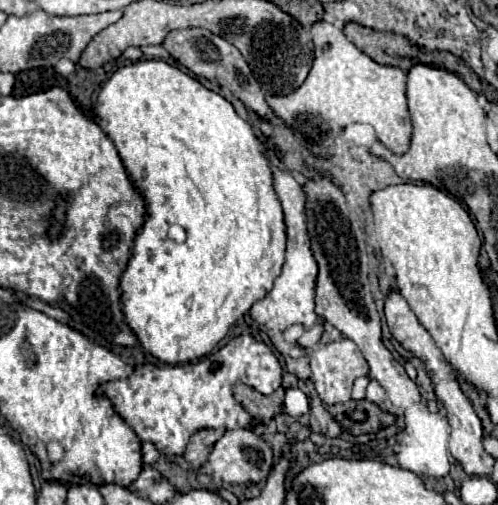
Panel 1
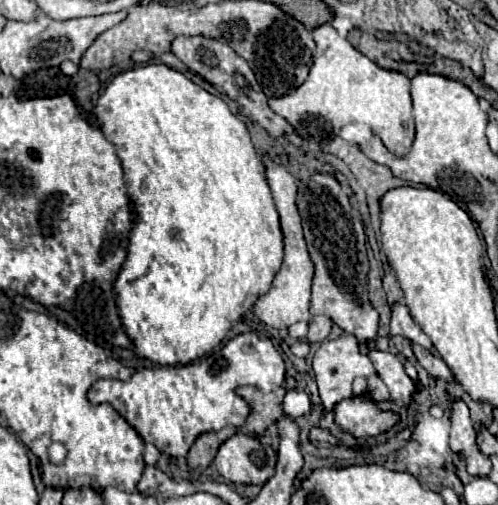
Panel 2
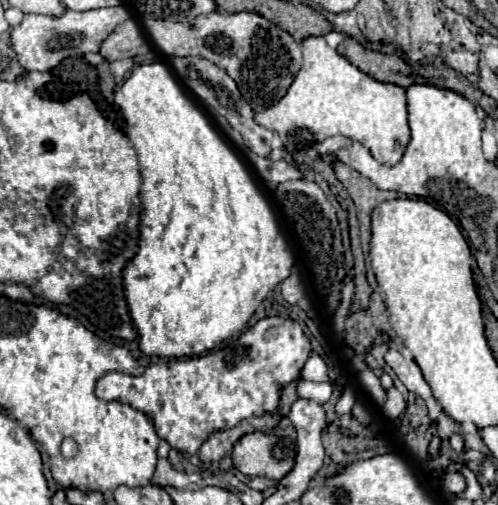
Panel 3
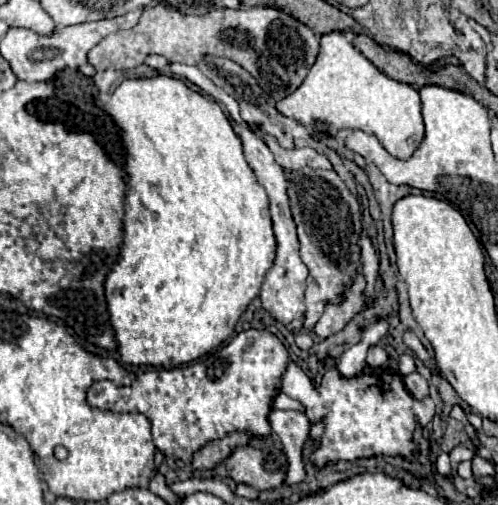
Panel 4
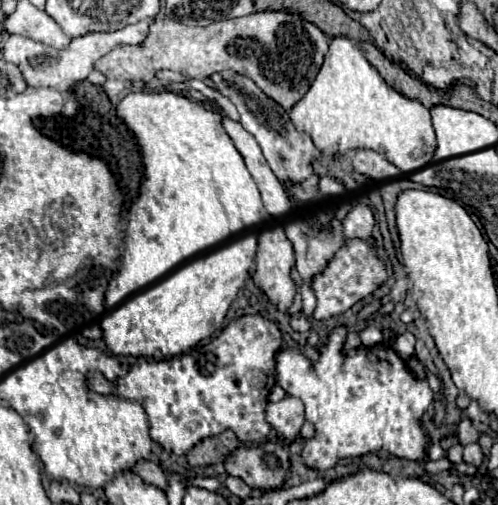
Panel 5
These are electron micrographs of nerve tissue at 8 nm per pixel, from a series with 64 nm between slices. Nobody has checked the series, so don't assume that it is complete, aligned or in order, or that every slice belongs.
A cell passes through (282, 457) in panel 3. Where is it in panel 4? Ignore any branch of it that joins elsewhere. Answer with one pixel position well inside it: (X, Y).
(264, 469)

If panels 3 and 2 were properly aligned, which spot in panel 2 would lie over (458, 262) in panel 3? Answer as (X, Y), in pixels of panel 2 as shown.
(470, 254)

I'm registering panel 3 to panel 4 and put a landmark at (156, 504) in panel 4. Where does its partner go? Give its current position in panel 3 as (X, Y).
(165, 498)

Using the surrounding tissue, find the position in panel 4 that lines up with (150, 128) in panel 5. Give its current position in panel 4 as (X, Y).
(146, 121)

